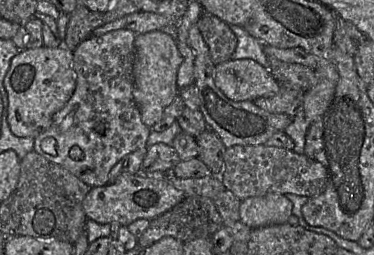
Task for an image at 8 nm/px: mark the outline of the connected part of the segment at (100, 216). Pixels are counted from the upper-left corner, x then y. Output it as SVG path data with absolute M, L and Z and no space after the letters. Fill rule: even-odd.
M143 173L122 174L114 183L94 187L83 200L87 219L99 224L118 223L127 226L138 219L152 220L167 212L186 197L170 182L145 176Z

